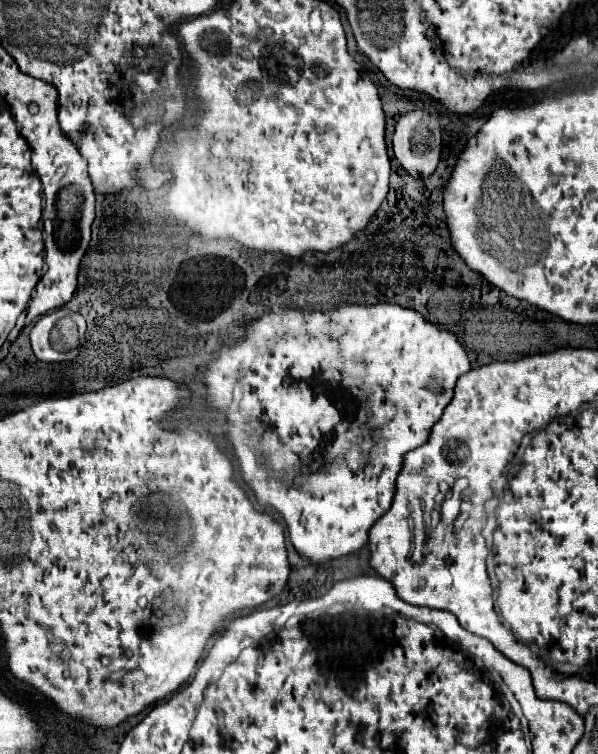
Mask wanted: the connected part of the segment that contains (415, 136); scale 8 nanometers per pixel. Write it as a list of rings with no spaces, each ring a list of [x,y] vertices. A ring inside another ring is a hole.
[[[417,108],[411,112],[405,112],[395,126],[393,134],[393,152],[395,158],[401,162],[401,166],[411,176],[431,176],[437,168],[439,154],[441,154],[441,126],[439,126],[439,114],[431,112],[427,108]]]

